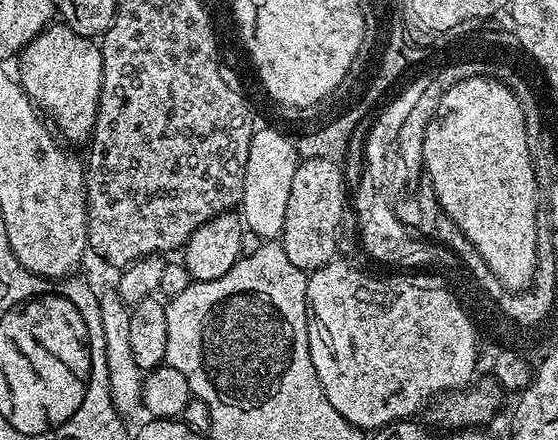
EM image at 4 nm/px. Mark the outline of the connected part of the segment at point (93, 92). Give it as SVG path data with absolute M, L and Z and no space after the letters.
M51 23L17 54L17 61L17 81L39 110L49 118L53 128L67 142L89 142L102 90L102 50L99 42L77 34L65 23Z

